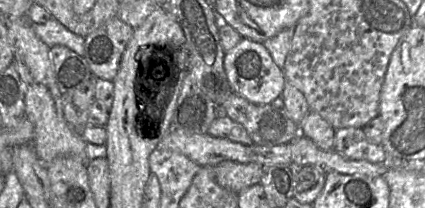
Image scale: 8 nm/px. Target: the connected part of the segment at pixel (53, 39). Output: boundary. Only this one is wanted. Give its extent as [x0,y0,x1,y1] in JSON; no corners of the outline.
[32,18,84,57]

